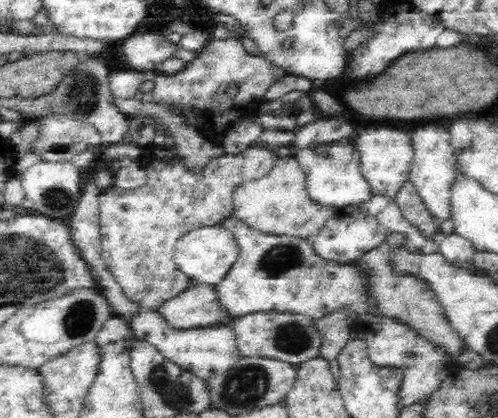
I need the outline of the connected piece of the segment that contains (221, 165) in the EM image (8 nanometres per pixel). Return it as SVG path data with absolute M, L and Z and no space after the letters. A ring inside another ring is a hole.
M172 144L161 147L144 147L148 150L141 158L146 168L152 169L162 162L166 166L166 180L170 174L180 180L180 190L166 190L166 192L126 192L114 186L97 196L99 213L100 244L106 268L116 276L123 294L128 299L140 303L143 309L155 308L164 298L178 294L190 284L190 280L176 268L172 260L172 248L176 240L189 230L218 224L220 219L226 218L232 212L230 195L232 189L243 180L259 177L271 165L272 159L266 159L270 152L264 152L264 160L234 160L235 155L224 154L222 160L212 160L198 180L186 176L190 172L182 172L179 159Z

